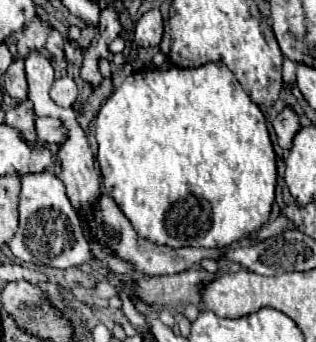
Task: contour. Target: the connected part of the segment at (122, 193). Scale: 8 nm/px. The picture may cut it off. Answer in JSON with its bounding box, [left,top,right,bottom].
[96,63,276,247]

